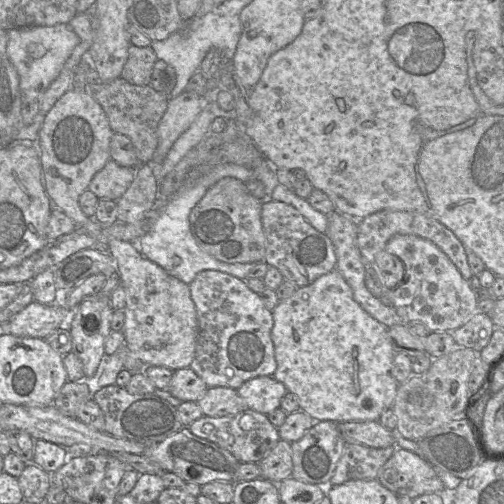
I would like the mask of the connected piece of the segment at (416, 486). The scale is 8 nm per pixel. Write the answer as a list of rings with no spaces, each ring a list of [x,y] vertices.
[[[395,448],[393,455],[379,469],[377,480],[399,497],[408,496],[415,499],[423,494],[445,493],[444,485],[436,470],[419,454],[402,448]]]

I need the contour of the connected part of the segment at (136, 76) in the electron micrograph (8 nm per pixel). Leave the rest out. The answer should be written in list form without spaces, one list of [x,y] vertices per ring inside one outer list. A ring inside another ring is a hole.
[[[131,45],[121,77],[134,85],[149,85],[153,67],[157,60],[158,58],[150,46]]]

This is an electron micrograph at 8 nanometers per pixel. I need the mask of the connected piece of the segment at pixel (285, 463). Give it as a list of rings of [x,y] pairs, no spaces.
[[[280,439],[269,454],[258,462],[261,478],[278,484],[291,477],[293,470],[291,444]]]

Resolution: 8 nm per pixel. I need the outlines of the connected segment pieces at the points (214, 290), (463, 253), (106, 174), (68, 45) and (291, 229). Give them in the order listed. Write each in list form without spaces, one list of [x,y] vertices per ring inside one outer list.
[[[205,270],[197,274],[189,288],[198,320],[195,354],[189,367],[207,387],[237,389],[252,378],[273,376],[277,363],[271,338],[272,312],[247,287],[246,281]]]
[[[383,210],[359,220],[357,228],[357,246],[366,265],[382,251],[387,242],[395,235],[411,235],[427,240],[442,250],[456,266],[461,276],[471,282],[473,273],[468,263],[468,251],[456,235],[433,217],[412,211]]]
[[[109,160],[91,179],[88,188],[99,200],[118,199],[126,192],[135,176],[136,168],[125,167]]]
[[[56,24],[48,27],[16,28],[7,31],[7,55],[19,76],[20,89],[24,94],[29,90],[44,92],[58,77],[65,62],[79,43],[79,38],[68,24]]]
[[[270,198],[264,199],[261,220],[266,237],[264,262],[277,268],[283,275],[284,281],[292,282],[298,288],[304,287],[336,268],[337,257],[330,238],[316,230],[290,204]]]

